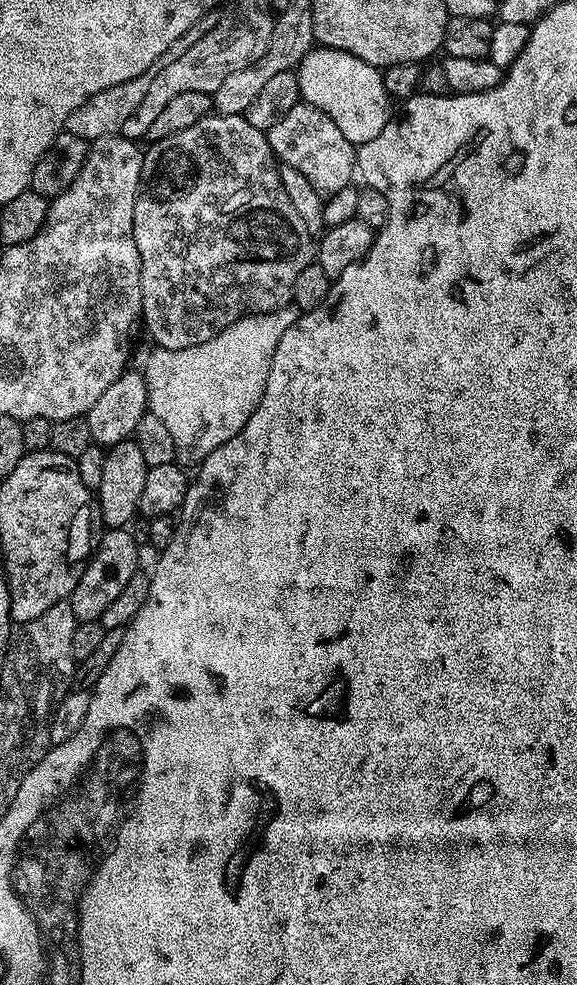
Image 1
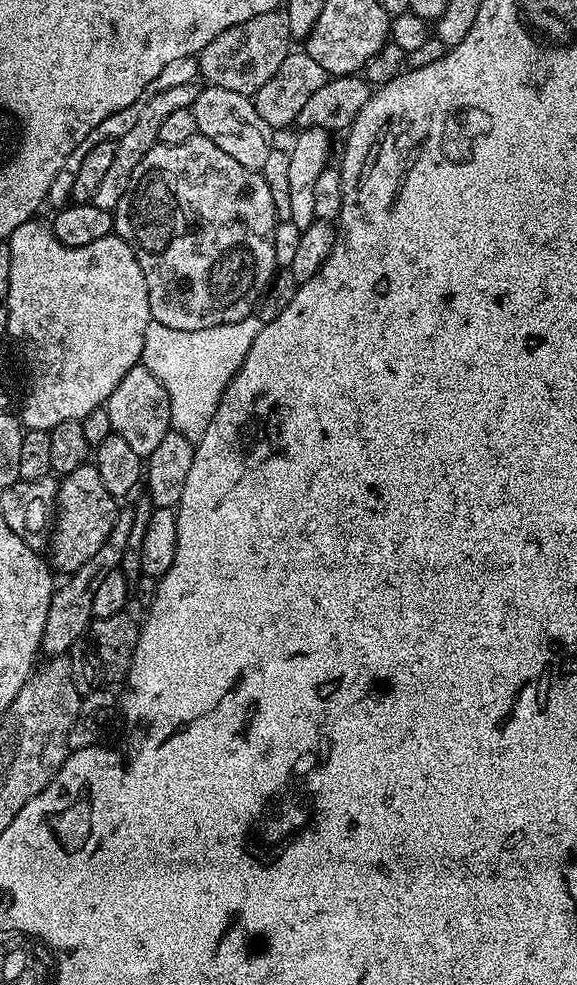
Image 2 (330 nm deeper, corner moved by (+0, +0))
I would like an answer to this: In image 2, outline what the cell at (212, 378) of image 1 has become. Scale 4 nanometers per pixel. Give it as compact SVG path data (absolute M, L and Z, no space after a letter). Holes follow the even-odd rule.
M256 314L238 322L189 332L170 330L170 326L155 322L148 325L142 342L140 364L150 370L158 382L162 382L170 398L171 431L193 442L206 434L206 426L210 426L210 418L214 418L222 394L246 362L246 356L250 354L261 327L262 321Z

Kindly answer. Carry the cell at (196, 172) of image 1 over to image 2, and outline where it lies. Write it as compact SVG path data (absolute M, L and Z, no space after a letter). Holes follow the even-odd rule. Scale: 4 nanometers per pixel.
M197 135L190 138L190 142L182 142L182 146L166 146L162 143L148 151L142 158L138 170L130 178L130 186L126 186L126 194L122 194L122 202L114 209L114 232L120 236L136 252L138 266L142 266L142 274L146 278L146 290L150 302L150 314L155 323L170 326L170 330L206 330L210 326L222 326L230 322L238 322L242 318L253 315L254 309L259 305L263 295L268 290L273 276L278 269L274 258L274 234L277 226L274 198L270 198L270 186L266 186L263 171L255 172L246 166L241 166L230 158L210 138Z

